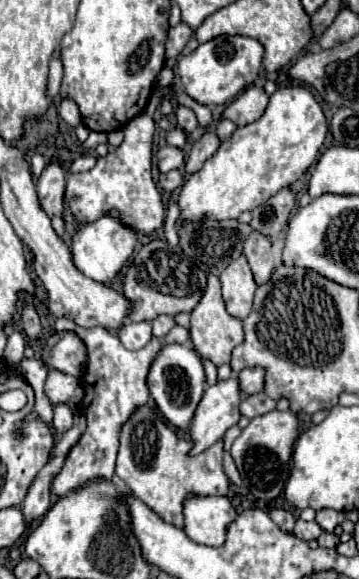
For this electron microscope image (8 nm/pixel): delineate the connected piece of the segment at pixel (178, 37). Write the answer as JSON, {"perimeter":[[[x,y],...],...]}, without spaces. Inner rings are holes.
{"perimeter":[[[180,23],[168,31],[166,39],[166,65],[174,65],[180,51],[186,47],[188,39],[192,37],[192,29],[186,23]]]}

